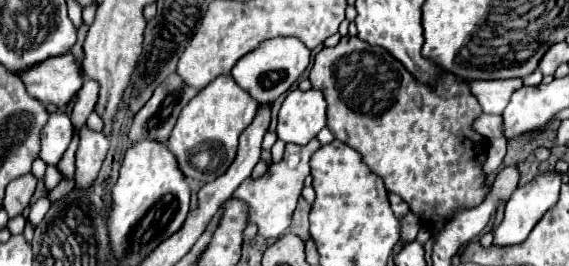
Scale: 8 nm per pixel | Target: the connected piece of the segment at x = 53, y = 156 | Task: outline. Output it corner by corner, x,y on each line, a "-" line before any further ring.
50,114
44,130
42,130
42,150
40,158
48,166
56,166
66,152
72,140
72,126
66,114

